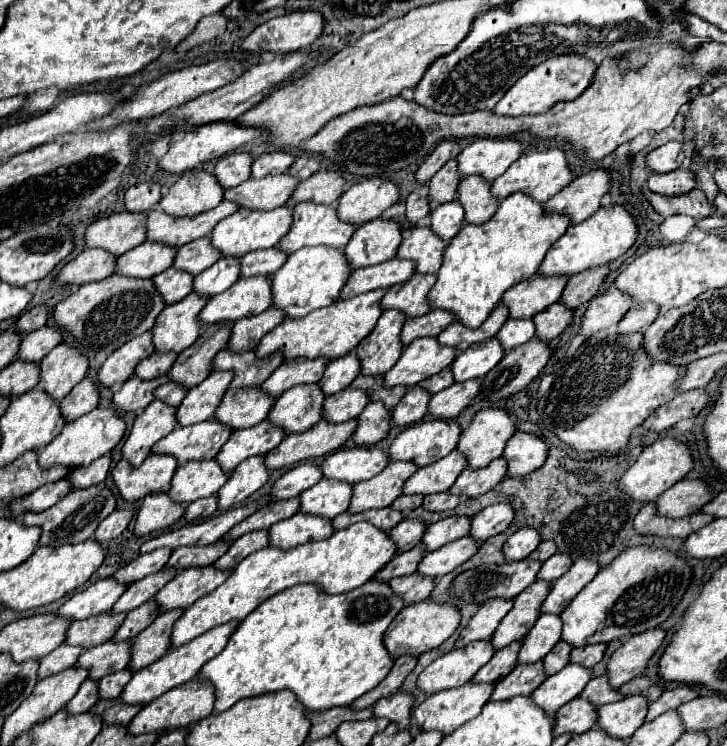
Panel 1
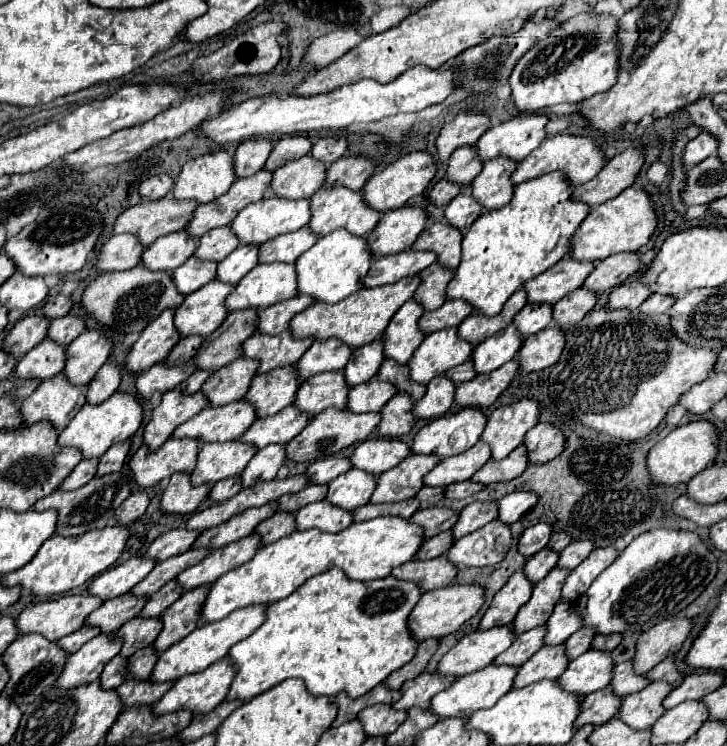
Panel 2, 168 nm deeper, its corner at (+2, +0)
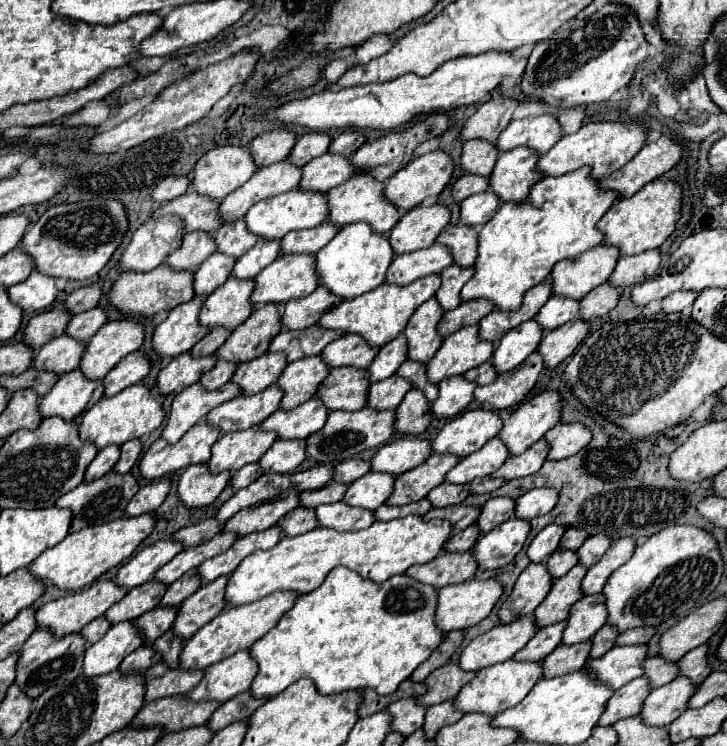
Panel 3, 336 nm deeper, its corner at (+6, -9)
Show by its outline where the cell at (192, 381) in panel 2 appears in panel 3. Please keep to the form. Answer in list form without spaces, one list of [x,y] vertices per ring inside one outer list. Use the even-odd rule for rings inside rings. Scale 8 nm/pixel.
[[[221,361],[217,363],[211,371],[207,371],[199,383],[205,387],[205,389],[219,389],[221,385],[225,385],[229,379],[231,379],[231,373],[237,369],[235,363],[227,363],[227,361]]]

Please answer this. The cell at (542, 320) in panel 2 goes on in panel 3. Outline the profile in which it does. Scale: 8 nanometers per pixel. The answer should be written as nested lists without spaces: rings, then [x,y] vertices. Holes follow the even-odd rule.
[[[551,297],[539,313],[533,317],[533,321],[543,329],[543,331],[553,331],[561,327],[563,323],[575,319],[579,313],[579,303],[571,301],[567,297]]]

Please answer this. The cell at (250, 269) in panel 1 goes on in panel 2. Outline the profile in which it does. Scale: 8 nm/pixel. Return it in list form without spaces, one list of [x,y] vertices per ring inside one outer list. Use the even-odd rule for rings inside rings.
[[[299,228],[299,232],[289,232],[287,236],[277,236],[275,240],[267,240],[261,244],[259,262],[295,262],[305,250],[309,250],[319,236],[311,232],[311,228]]]

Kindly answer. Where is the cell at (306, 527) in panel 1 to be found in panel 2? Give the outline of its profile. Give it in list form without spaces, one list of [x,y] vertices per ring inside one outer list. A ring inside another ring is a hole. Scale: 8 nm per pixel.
[[[327,500],[307,504],[297,514],[297,530],[309,530],[319,528],[323,532],[339,532],[353,524],[353,512],[339,508],[335,504],[329,504]]]

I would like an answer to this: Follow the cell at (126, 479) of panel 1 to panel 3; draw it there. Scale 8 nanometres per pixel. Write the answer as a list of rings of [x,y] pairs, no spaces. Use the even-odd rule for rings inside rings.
[[[205,423],[193,425],[175,445],[157,439],[139,461],[139,473],[143,479],[155,481],[189,465],[207,463],[211,457],[211,445],[217,439],[219,429],[209,429]]]

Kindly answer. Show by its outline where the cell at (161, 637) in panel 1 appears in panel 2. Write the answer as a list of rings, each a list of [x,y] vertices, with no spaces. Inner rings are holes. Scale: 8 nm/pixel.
[[[209,586],[187,590],[177,602],[173,602],[163,612],[161,616],[163,630],[155,640],[155,648],[159,652],[183,640],[189,632],[193,632],[199,626],[199,608],[203,608],[203,600],[207,598],[207,588]]]

